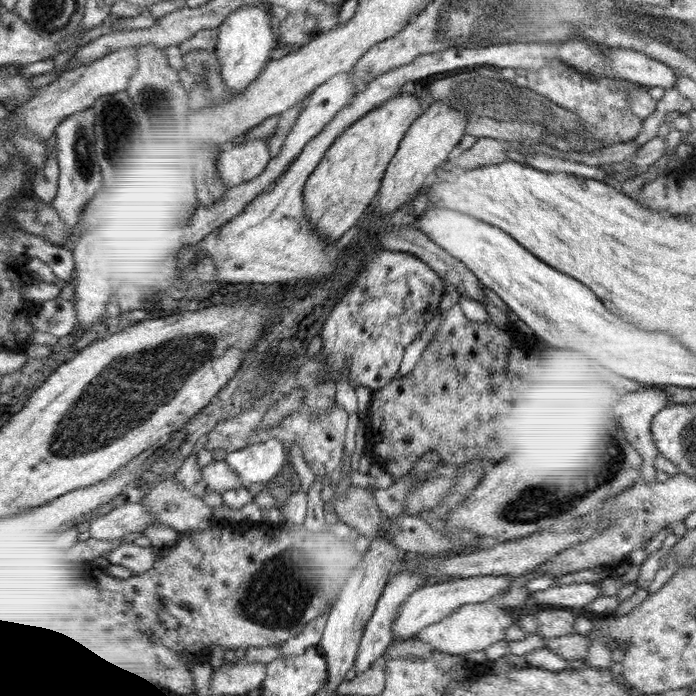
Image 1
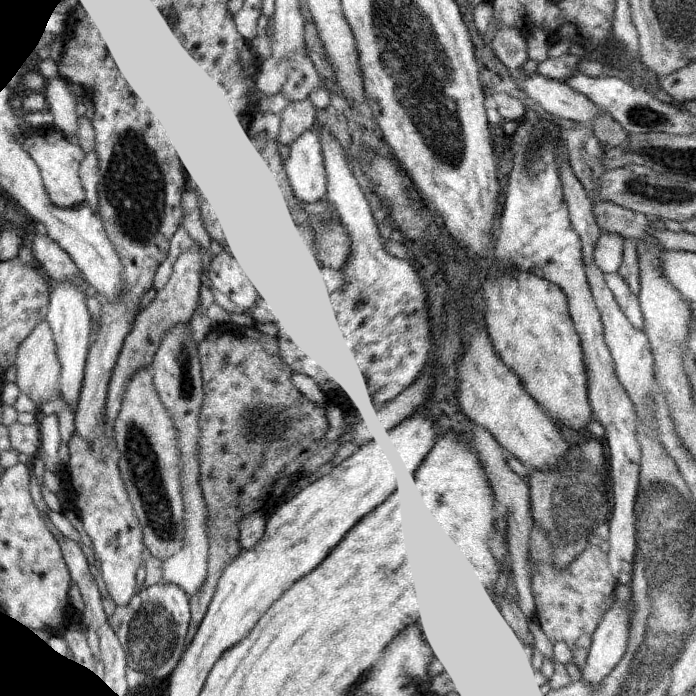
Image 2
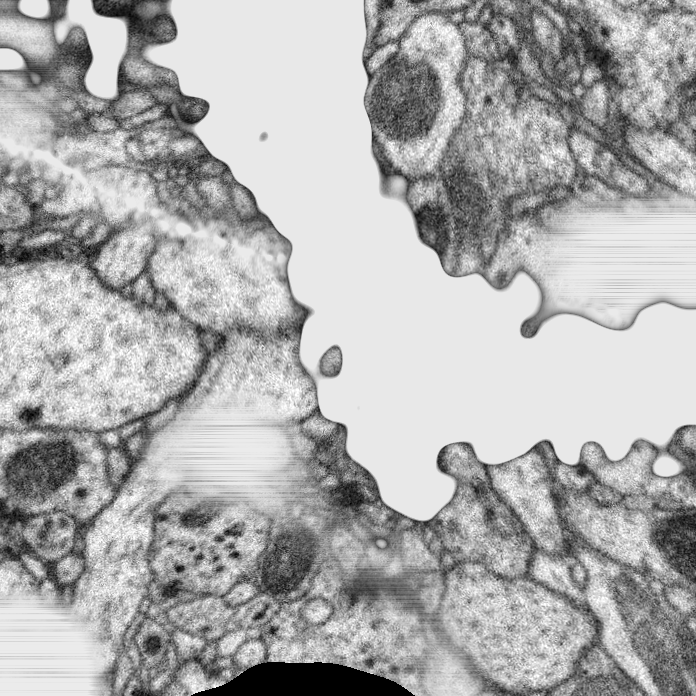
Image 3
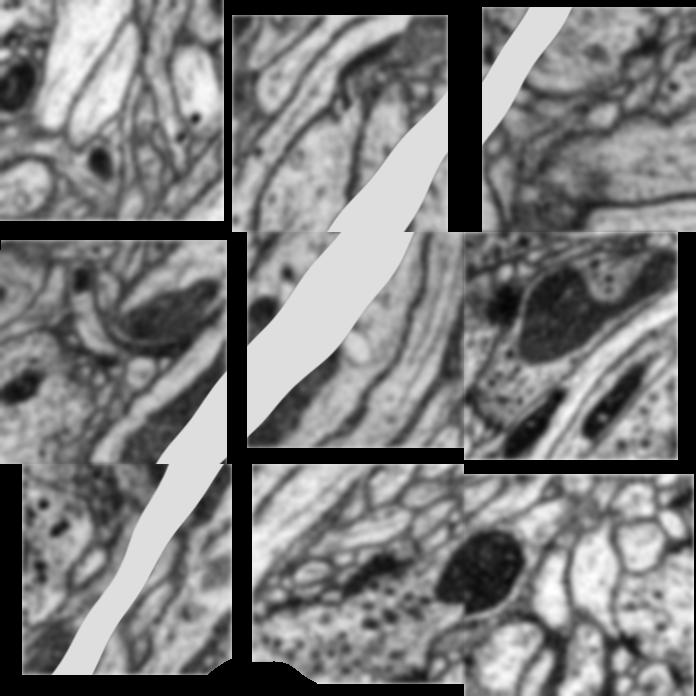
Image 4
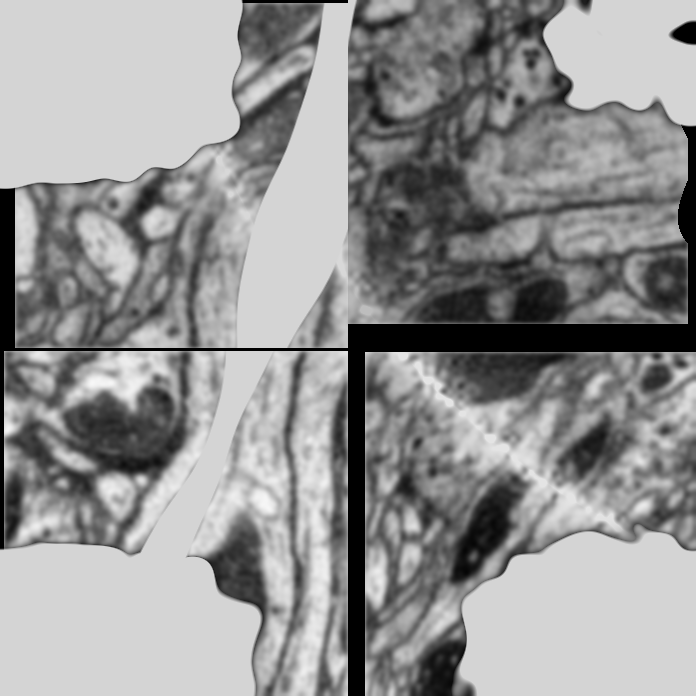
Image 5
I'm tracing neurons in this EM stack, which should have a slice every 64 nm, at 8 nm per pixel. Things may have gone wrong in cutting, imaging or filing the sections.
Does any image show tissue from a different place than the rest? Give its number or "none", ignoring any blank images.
3

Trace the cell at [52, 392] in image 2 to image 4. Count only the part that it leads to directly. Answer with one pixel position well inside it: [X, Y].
[637, 547]

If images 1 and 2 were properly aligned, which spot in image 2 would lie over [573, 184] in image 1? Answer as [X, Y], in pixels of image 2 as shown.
[491, 554]

